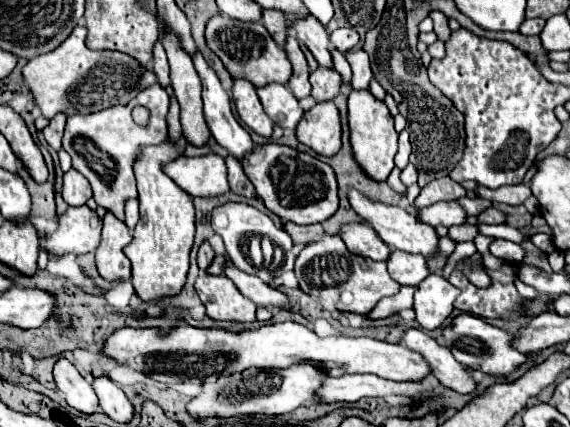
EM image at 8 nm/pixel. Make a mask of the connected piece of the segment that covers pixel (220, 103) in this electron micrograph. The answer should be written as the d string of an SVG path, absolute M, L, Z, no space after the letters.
M199 50L193 52L193 64L203 82L203 112L213 138L237 156L237 160L243 160L245 154L255 148L255 142L233 116L229 96L225 94L215 70L207 64Z

